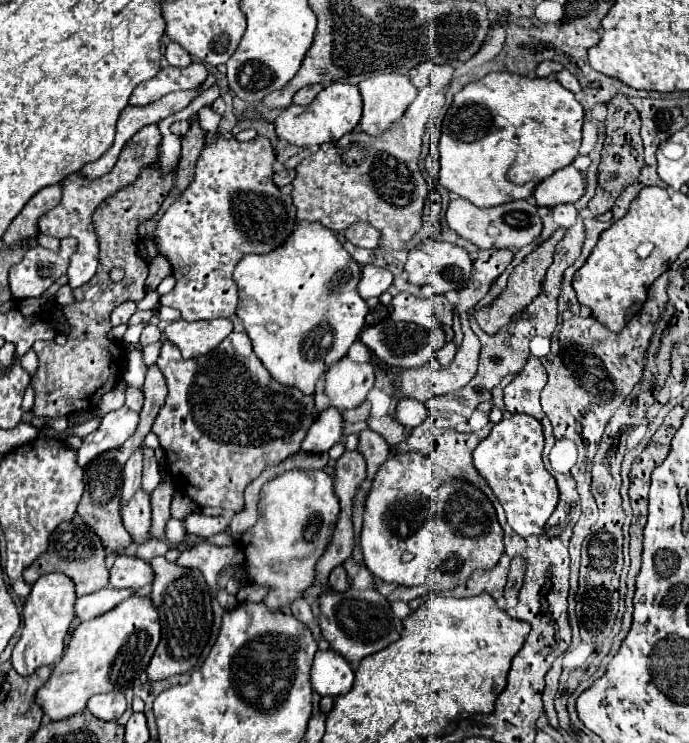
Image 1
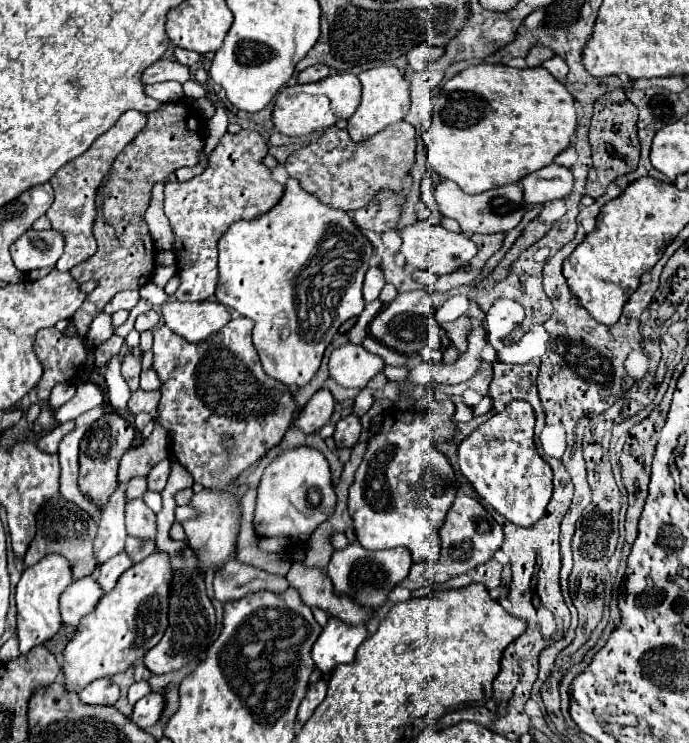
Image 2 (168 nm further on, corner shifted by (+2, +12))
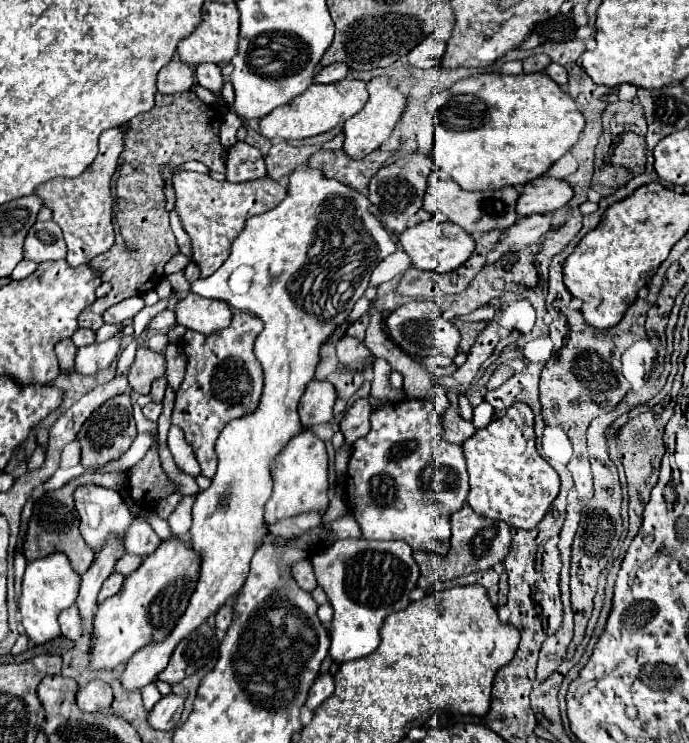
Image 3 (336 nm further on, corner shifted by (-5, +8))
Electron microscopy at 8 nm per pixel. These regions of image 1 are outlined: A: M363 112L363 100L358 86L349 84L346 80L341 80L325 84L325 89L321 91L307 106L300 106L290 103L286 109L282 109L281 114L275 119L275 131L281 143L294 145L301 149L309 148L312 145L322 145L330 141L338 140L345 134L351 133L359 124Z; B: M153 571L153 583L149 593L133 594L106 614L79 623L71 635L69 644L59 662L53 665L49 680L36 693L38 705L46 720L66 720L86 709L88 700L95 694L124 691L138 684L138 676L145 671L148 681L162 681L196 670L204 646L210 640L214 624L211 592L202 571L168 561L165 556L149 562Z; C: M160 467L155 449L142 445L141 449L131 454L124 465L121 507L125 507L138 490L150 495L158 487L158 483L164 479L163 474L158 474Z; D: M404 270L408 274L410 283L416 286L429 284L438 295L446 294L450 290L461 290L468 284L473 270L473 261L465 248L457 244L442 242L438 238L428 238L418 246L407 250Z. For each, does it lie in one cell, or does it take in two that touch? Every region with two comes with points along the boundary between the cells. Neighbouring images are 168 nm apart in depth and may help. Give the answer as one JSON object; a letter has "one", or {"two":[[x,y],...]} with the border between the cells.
{"A":"one","B":{"two":[[149,593],[159,618],[160,638],[145,670]]},"C":{"two":[[141,448],[142,469],[141,489]]},"D":"one"}

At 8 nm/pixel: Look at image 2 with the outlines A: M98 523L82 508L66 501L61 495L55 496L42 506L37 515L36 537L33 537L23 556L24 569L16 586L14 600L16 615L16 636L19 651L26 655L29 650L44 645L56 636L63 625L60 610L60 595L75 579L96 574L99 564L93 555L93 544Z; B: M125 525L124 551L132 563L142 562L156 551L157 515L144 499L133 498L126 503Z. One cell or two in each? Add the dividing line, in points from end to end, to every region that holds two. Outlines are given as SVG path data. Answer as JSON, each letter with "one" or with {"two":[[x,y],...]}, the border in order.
{"A":{"two":[[26,567],[32,565],[47,553],[59,553],[69,564],[74,579]]},"B":{"two":[[127,535],[134,535],[137,538],[154,539]]}}

